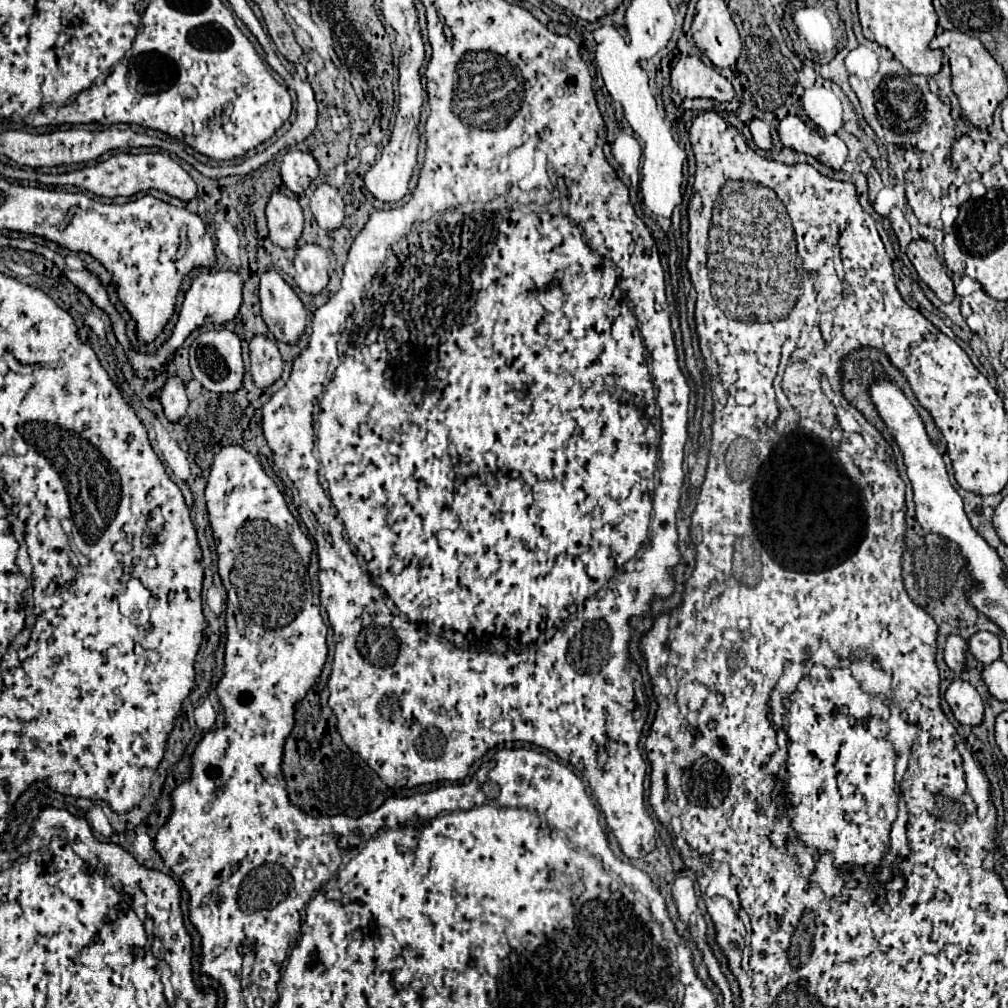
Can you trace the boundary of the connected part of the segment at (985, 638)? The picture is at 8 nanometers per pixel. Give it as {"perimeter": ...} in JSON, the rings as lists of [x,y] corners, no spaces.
{"perimeter":[[[978,631],[976,635],[972,635],[972,639],[968,639],[968,649],[972,657],[982,665],[1000,659],[1000,641],[988,631]]]}

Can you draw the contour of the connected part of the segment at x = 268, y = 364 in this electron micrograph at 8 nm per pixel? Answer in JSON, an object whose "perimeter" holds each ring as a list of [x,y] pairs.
{"perimeter":[[[254,335],[250,341],[250,373],[258,387],[268,387],[282,375],[282,357],[266,335]]]}

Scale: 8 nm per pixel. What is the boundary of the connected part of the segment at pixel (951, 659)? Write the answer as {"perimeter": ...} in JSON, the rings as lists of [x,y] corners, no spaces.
{"perimeter":[[[948,635],[944,645],[944,661],[952,671],[960,671],[964,667],[964,653],[964,639],[960,639],[960,635]]]}

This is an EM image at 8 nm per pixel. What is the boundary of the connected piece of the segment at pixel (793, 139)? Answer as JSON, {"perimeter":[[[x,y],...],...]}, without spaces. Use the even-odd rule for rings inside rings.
{"perimeter":[[[784,117],[778,125],[778,135],[784,147],[794,149],[798,153],[812,155],[820,163],[840,171],[846,163],[846,145],[838,135],[822,135],[810,127],[800,117]]]}

